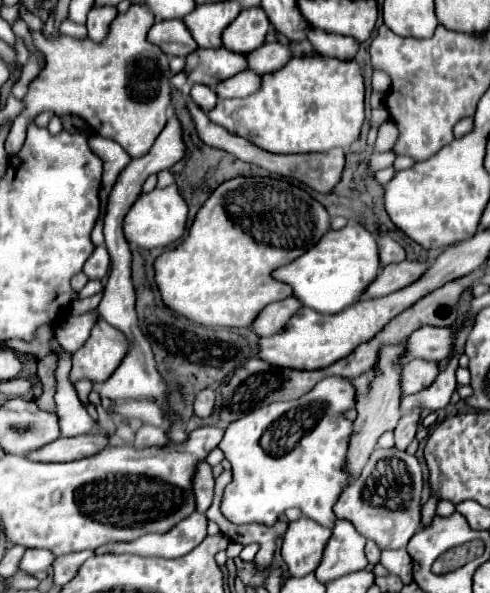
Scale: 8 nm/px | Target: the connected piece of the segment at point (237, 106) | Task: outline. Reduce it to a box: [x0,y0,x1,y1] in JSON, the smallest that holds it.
[208,58,364,154]

